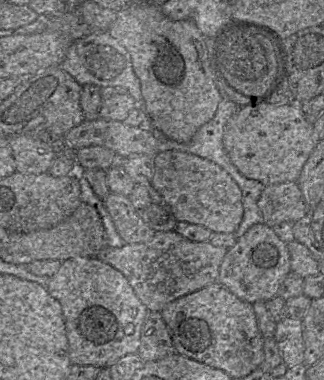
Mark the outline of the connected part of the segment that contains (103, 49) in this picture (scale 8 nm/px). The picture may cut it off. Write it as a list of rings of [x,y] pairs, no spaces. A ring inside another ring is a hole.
[[[91,32],[74,41],[60,65],[81,86],[94,84],[103,87],[123,87],[136,102],[136,108],[145,111],[139,79],[136,77],[127,50],[108,32]]]

